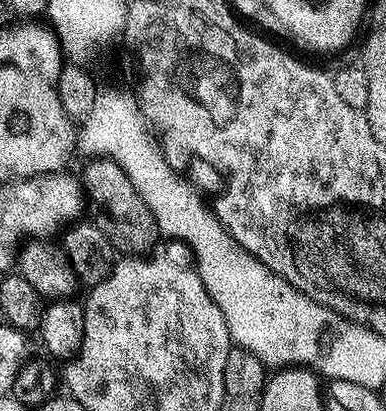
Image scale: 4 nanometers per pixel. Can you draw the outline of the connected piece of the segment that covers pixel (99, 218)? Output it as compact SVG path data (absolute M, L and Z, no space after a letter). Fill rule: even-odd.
M91 161L81 174L81 185L86 198L99 212L93 216L95 226L101 229L103 236L115 246L116 252L123 257L147 257L152 254L155 242L161 239L159 226L149 213L149 207L124 177L123 172L114 163Z

